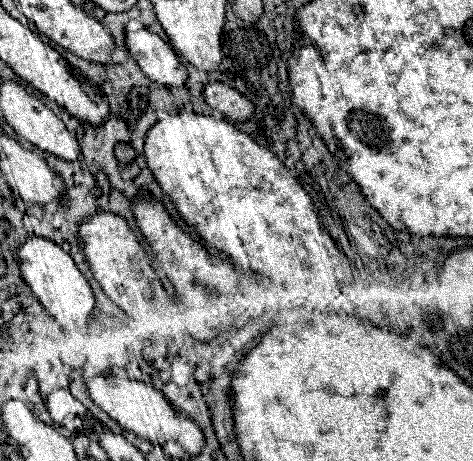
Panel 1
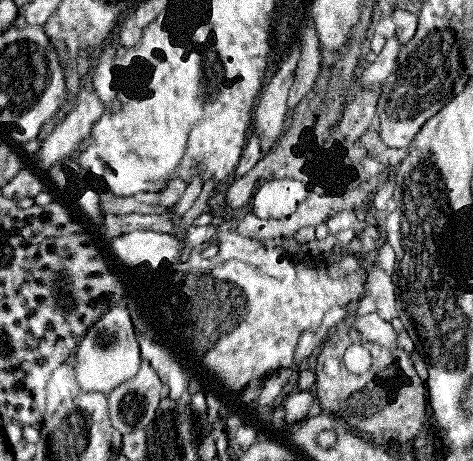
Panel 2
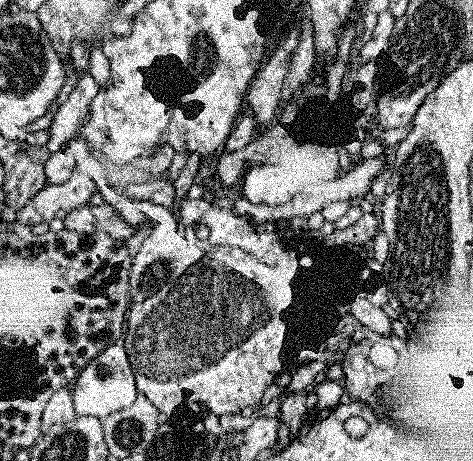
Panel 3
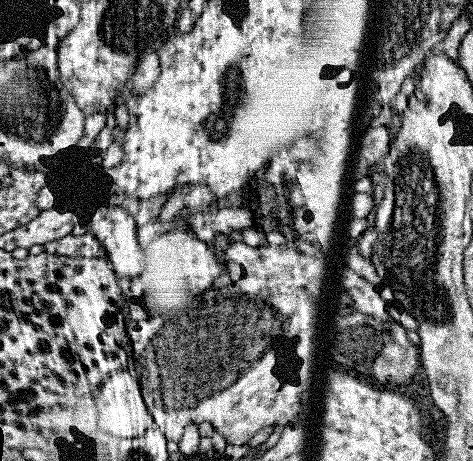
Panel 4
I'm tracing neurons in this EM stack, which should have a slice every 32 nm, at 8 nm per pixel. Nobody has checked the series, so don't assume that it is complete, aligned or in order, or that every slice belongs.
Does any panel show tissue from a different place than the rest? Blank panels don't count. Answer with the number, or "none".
1

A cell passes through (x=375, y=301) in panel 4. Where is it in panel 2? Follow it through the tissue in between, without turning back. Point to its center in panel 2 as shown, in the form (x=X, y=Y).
(x=370, y=327)

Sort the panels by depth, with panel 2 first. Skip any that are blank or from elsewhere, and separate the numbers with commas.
2, 3, 4

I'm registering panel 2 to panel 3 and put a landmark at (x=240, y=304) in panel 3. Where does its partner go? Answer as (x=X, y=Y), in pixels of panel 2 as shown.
(x=207, y=307)

